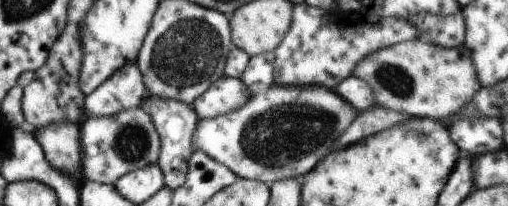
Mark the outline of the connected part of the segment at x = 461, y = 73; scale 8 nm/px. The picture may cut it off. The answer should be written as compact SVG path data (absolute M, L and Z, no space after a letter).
M421 38L375 51L356 64L352 76L364 80L373 89L376 106L439 122L463 110L482 87L465 45L443 48Z

